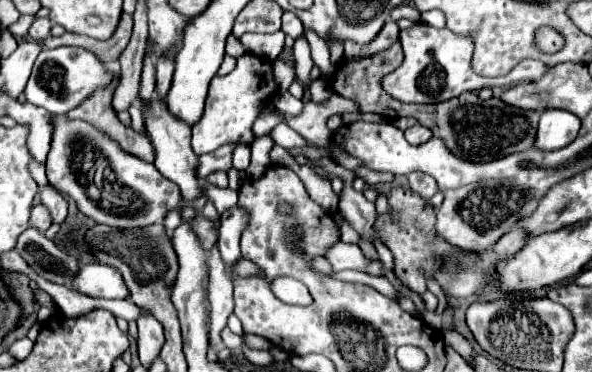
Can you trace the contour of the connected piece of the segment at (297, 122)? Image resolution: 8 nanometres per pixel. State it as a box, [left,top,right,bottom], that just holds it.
[285,93,359,145]

